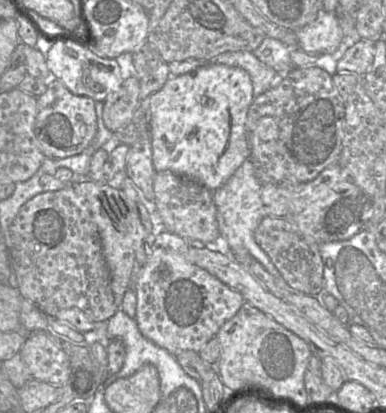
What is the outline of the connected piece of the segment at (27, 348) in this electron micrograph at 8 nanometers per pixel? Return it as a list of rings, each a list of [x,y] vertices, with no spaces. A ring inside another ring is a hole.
[[[47,332],[26,336],[19,354],[34,379],[52,385],[67,383],[71,371],[69,358]]]

